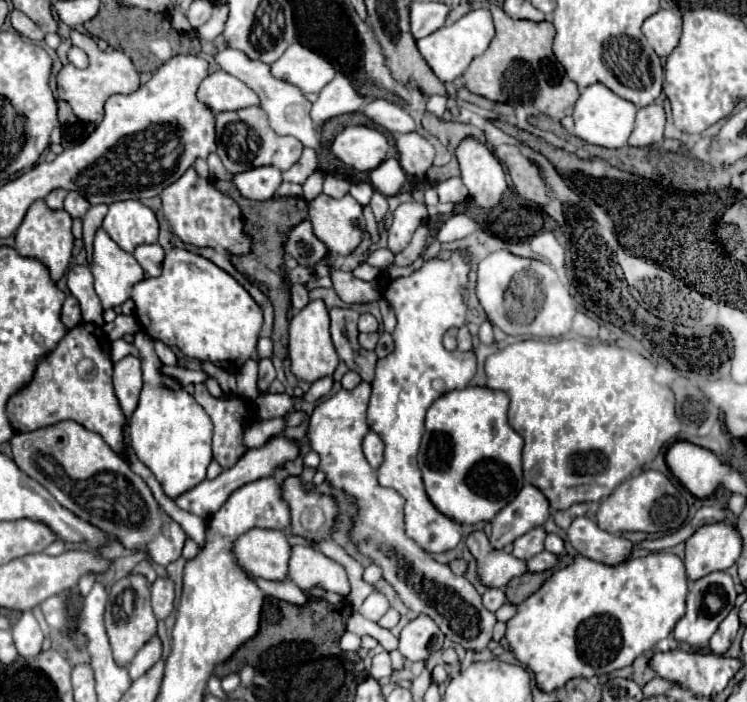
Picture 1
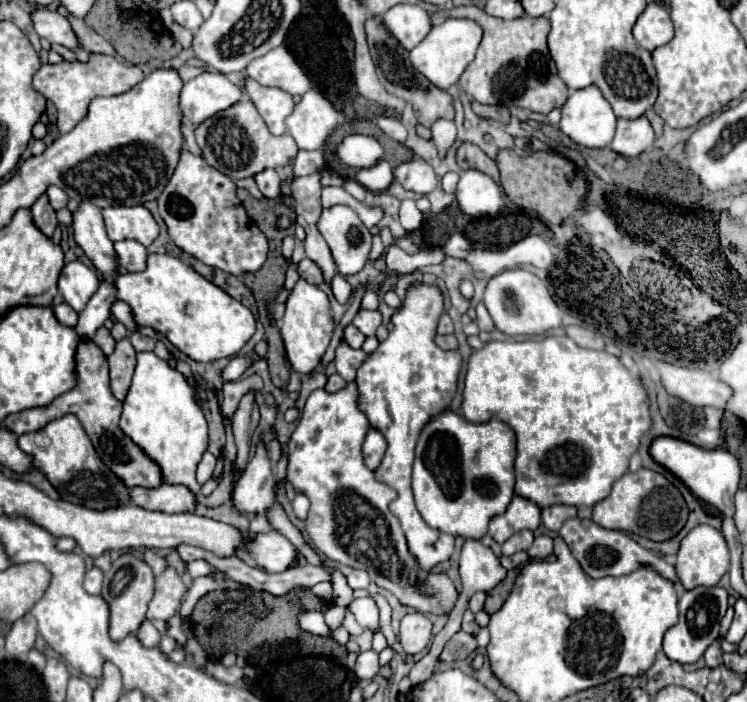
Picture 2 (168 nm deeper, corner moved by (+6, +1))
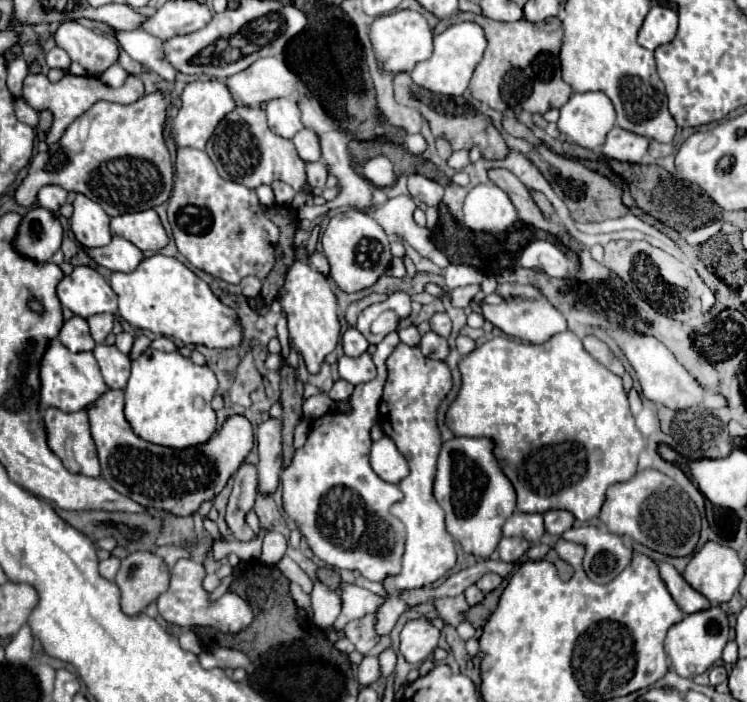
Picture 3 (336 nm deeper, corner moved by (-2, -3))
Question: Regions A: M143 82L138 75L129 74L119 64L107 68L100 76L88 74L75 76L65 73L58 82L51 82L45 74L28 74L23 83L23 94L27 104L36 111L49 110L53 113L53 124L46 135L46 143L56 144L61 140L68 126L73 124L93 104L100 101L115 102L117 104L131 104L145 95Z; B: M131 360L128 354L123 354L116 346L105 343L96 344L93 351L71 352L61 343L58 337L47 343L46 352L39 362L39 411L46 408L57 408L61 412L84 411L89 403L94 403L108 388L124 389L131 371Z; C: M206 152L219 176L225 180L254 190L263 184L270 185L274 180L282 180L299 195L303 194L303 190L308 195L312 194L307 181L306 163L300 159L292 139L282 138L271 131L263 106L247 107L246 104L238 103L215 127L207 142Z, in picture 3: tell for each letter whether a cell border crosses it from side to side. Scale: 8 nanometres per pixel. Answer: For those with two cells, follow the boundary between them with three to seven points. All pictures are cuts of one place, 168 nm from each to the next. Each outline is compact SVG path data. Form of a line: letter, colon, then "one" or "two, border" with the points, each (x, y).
A: two, border (129, 74), (124, 82), (117, 87), (108, 85), (99, 76)
B: two, border (92, 351), (103, 381), (108, 387)
C: one

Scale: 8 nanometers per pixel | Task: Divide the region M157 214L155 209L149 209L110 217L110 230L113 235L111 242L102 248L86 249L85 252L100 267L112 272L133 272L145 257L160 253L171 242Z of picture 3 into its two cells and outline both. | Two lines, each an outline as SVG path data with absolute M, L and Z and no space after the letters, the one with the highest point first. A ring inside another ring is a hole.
M149 209L110 217L111 233L135 244L147 256L160 253L171 241L157 214Z
M113 235L109 244L102 248L86 249L85 252L94 264L107 268L112 272L130 273L139 267L147 254L135 247L135 244Z

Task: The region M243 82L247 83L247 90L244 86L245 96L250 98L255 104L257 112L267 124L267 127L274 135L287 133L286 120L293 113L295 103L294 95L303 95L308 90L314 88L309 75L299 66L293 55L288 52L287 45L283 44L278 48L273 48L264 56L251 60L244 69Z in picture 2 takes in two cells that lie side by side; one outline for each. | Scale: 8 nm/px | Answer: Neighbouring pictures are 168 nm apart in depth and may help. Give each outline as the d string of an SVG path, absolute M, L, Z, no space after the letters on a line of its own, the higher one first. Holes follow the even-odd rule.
M287 45L273 48L264 56L251 60L244 69L243 78L254 80L263 87L277 87L288 94L303 95L314 88L309 75L299 66Z
M243 78L245 96L255 104L257 112L274 135L287 133L286 120L293 113L295 103L292 94L277 87L263 87L254 80Z

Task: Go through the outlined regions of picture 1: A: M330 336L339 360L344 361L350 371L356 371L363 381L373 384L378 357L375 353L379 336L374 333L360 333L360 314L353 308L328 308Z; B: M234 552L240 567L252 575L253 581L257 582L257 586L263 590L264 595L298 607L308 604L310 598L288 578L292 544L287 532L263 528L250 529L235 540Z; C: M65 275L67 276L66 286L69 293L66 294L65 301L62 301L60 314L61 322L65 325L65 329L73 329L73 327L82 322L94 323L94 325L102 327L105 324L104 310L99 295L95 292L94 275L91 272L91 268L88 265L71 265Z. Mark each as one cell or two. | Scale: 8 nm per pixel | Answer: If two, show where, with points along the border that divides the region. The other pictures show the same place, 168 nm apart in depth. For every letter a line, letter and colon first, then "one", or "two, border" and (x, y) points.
A: two, border (359, 332), (357, 334), (358, 343), (363, 348), (373, 350)
B: two, border (252, 576), (268, 580), (284, 580), (287, 578)
C: two, border (69, 292), (79, 305), (82, 321)

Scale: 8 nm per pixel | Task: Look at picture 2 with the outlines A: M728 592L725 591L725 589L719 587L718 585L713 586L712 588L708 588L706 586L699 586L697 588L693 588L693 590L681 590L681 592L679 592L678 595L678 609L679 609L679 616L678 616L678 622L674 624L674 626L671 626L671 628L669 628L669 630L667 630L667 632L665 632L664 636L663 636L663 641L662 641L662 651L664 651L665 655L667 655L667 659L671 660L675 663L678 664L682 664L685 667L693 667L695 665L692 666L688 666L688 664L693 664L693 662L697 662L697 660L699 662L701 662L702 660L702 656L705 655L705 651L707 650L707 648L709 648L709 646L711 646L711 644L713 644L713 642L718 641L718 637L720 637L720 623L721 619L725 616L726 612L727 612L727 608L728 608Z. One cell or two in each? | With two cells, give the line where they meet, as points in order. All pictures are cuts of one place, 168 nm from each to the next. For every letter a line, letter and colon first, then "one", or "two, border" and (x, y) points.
A: one

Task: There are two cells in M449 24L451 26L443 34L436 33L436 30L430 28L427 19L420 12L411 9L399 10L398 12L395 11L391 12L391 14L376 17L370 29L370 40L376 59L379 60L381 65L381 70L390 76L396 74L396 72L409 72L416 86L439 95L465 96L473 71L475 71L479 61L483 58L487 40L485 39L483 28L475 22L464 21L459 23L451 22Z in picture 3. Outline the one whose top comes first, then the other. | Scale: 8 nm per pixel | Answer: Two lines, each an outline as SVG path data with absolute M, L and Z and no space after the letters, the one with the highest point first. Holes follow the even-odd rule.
M411 9L376 17L370 29L370 40L381 70L390 76L396 72L411 73L419 62L429 59L432 55L435 33L436 30L430 28L427 19L420 12Z
M475 22L449 23L451 26L439 34L434 35L434 50L429 59L419 62L411 70L411 79L416 86L444 96L465 96L469 87L469 82L473 71L478 66L479 61L487 47L484 30Z

